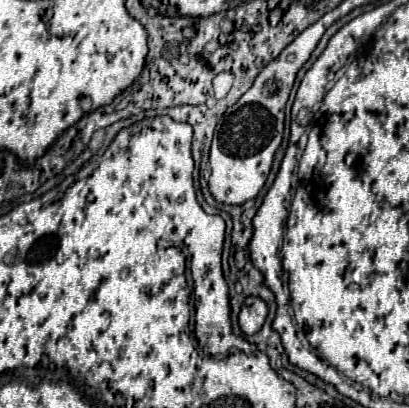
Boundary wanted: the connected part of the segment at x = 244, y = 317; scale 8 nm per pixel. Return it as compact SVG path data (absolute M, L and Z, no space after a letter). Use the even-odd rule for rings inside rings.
M248 296L240 310L240 328L244 334L256 334L268 316L268 306L258 296Z

